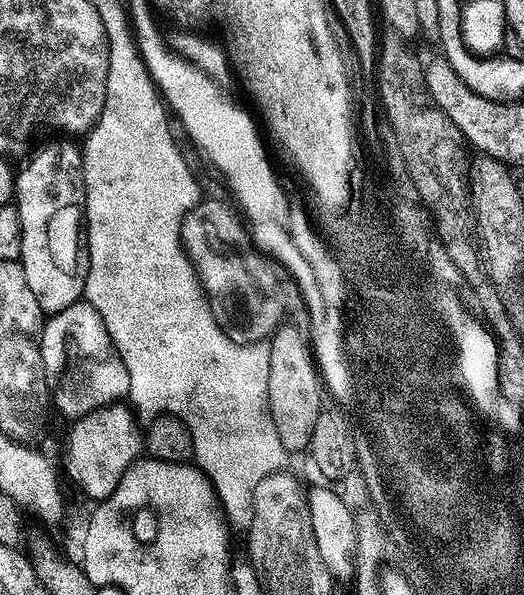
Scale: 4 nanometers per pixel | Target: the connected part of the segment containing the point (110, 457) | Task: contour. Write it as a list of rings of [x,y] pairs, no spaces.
[[[119,402],[92,410],[92,414],[84,414],[73,421],[71,428],[66,470],[71,480],[93,501],[105,500],[116,490],[120,478],[131,464],[143,453],[144,432],[140,421],[125,403]]]

